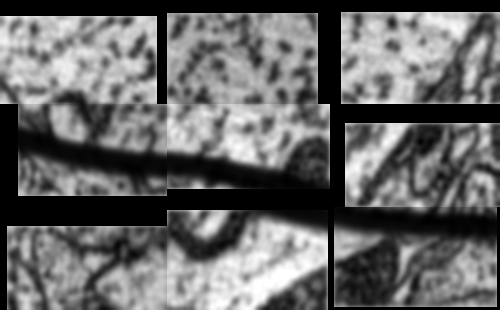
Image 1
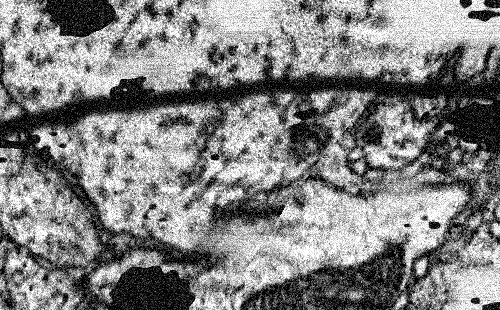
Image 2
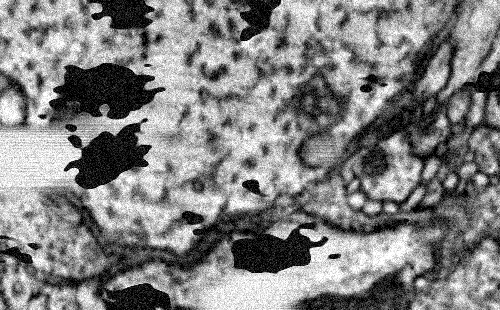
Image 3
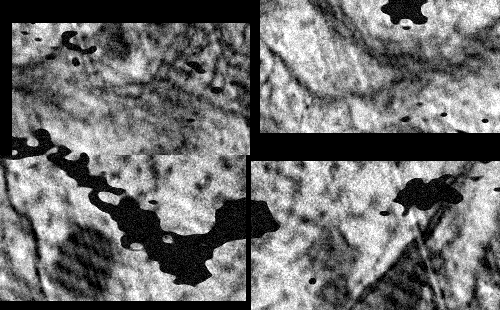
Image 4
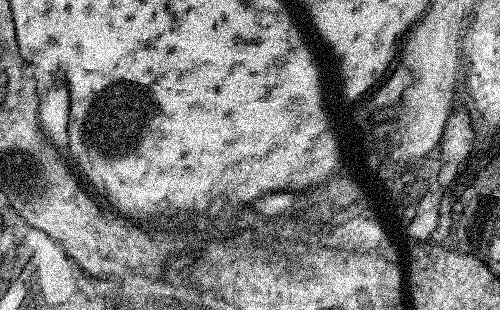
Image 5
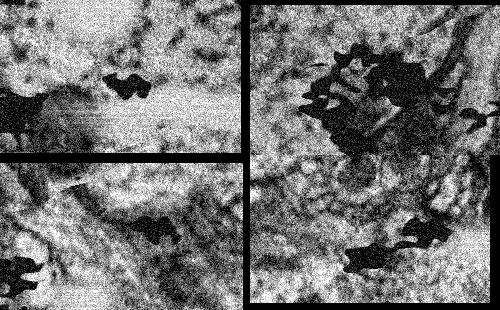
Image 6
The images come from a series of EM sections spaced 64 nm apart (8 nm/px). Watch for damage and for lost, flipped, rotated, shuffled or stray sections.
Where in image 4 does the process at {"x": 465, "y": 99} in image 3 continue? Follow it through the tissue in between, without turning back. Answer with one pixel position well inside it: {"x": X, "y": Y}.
{"x": 438, "y": 279}

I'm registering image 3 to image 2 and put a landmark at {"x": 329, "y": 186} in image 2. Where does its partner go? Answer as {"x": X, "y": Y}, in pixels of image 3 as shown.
{"x": 334, "y": 218}

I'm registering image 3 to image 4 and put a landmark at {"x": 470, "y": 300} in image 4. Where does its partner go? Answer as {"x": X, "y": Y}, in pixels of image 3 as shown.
{"x": 484, "y": 128}

